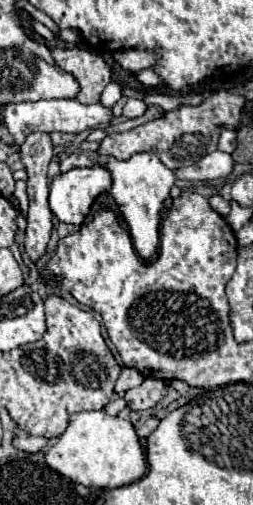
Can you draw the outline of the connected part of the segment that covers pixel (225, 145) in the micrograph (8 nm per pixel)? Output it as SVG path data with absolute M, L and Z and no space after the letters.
M224 129L224 131L220 133L218 149L220 149L220 151L226 151L226 153L232 153L232 151L236 149L236 131Z

